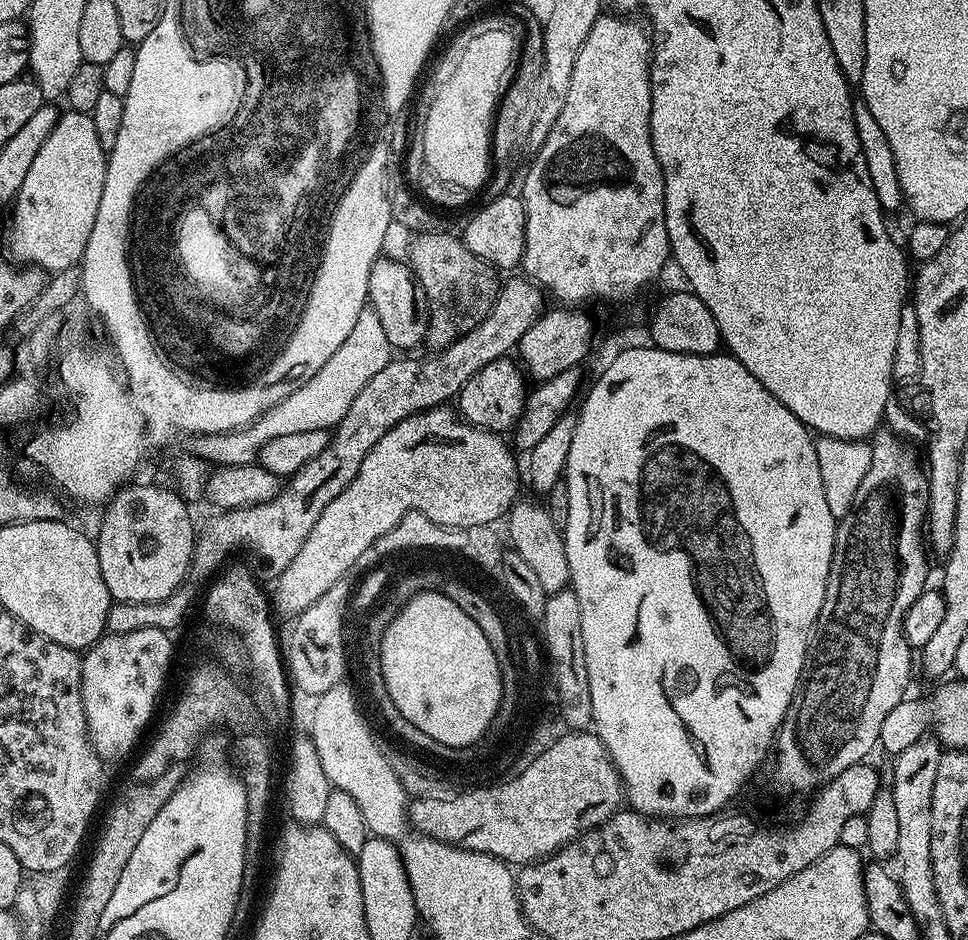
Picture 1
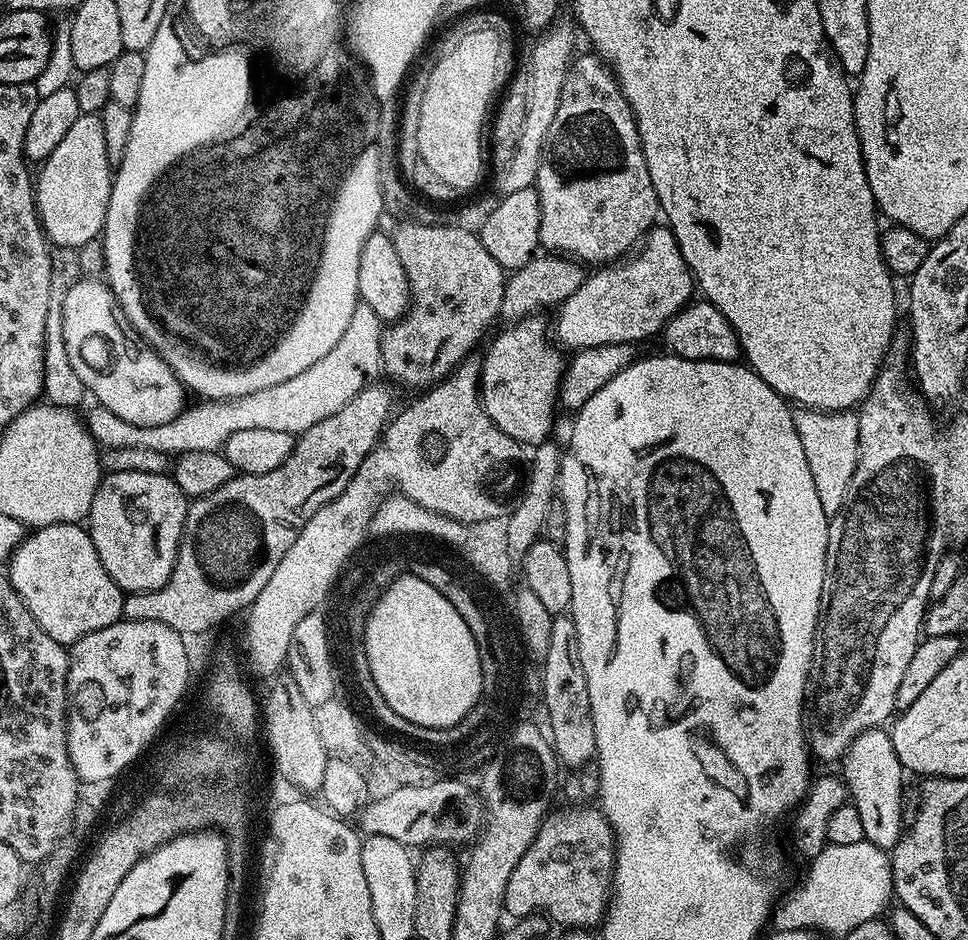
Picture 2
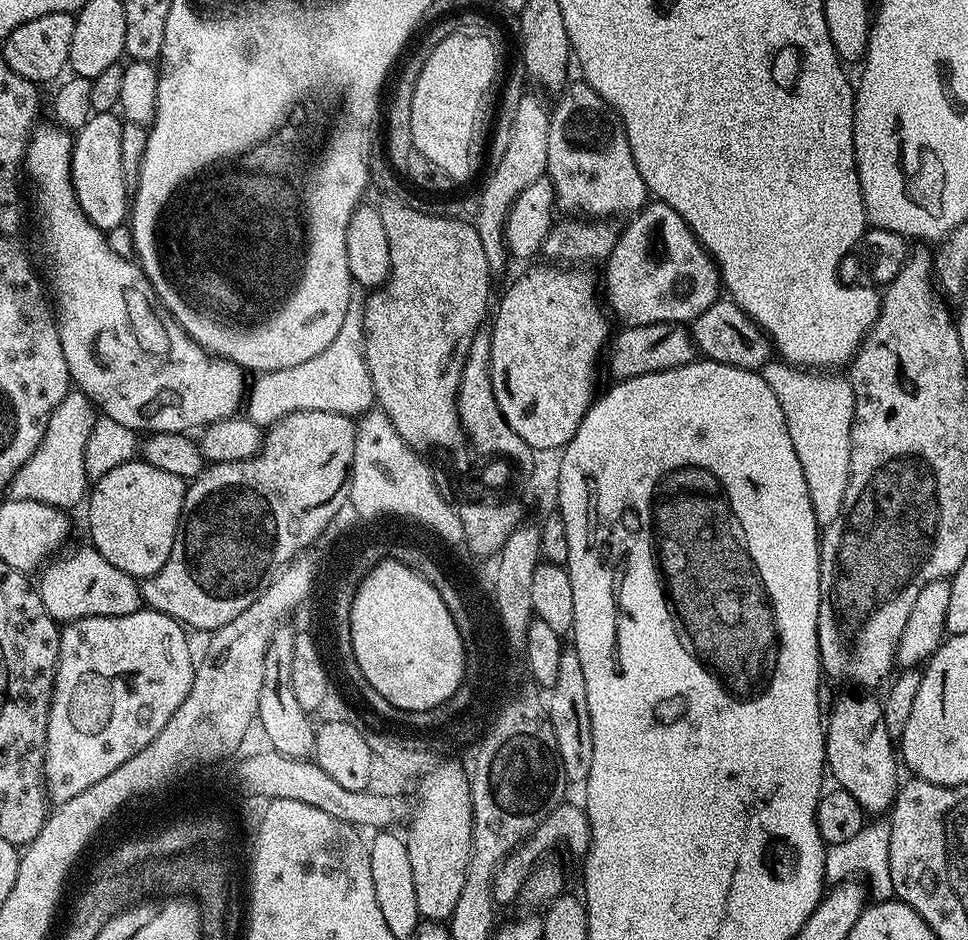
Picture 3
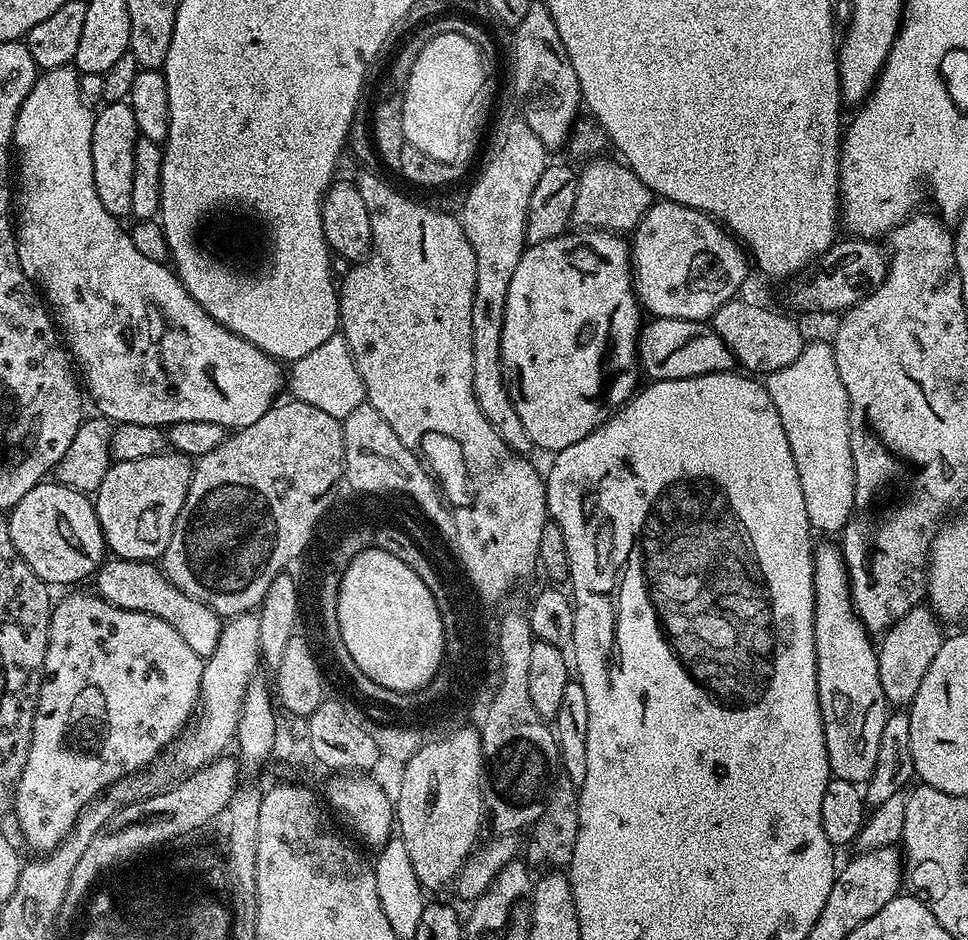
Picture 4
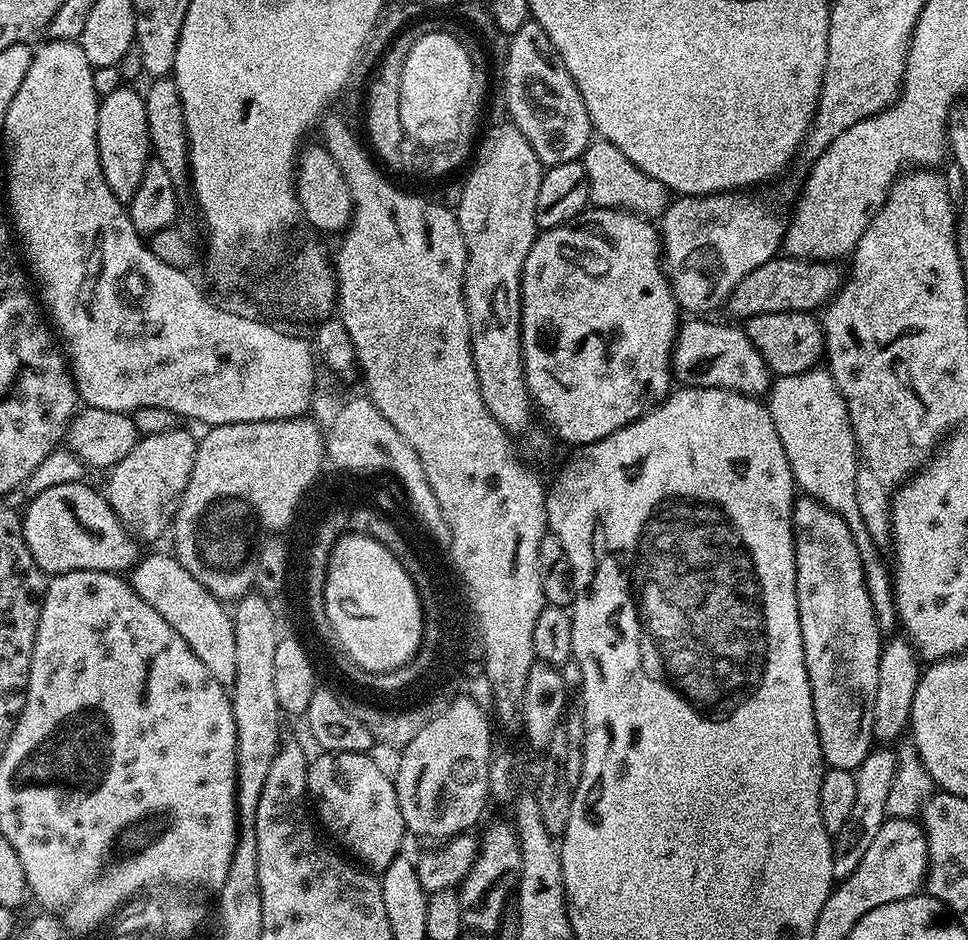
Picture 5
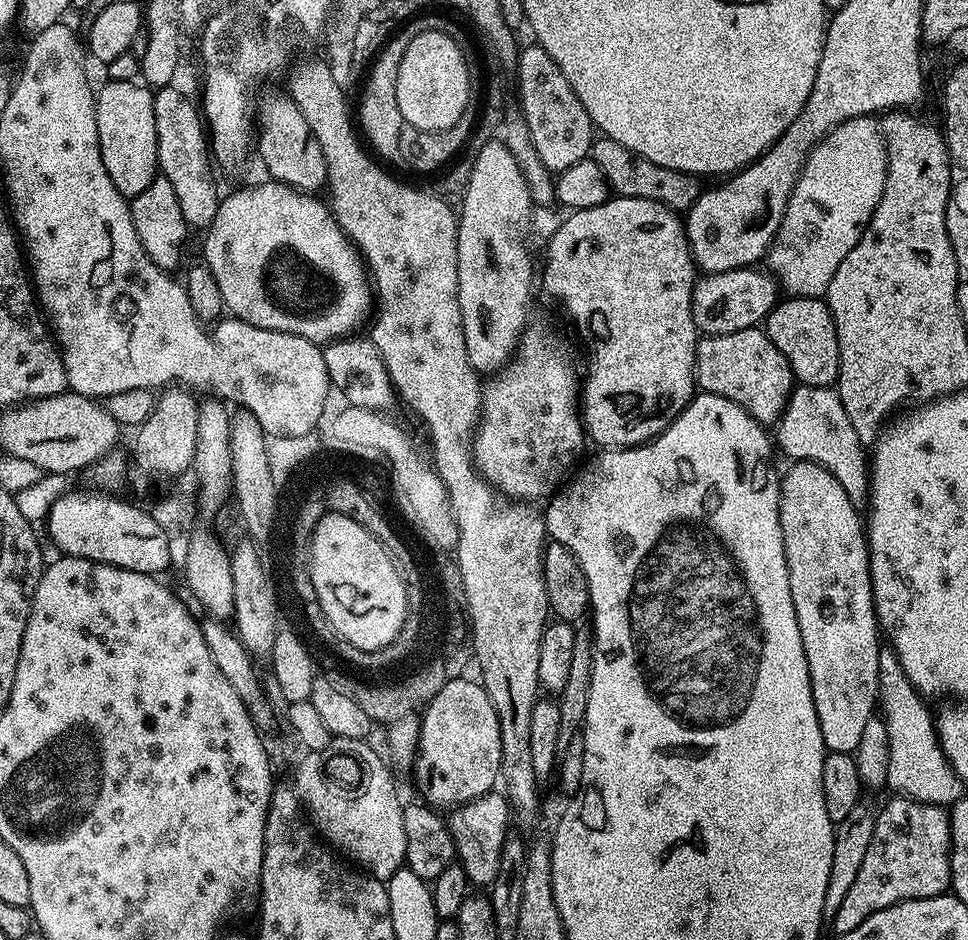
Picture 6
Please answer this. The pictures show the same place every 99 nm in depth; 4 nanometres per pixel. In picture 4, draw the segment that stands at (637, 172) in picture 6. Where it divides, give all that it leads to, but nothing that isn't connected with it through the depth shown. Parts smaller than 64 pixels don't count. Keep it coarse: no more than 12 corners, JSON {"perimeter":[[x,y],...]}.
{"perimeter":[[627,164],[579,169],[572,224],[631,233],[654,193]]}

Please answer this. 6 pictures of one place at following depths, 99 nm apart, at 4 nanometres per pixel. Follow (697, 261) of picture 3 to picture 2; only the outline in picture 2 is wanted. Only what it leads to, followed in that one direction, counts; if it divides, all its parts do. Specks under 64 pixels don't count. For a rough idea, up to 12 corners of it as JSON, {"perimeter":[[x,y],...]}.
{"perimeter":[[671,228],[555,309],[568,350],[659,337],[694,296]]}

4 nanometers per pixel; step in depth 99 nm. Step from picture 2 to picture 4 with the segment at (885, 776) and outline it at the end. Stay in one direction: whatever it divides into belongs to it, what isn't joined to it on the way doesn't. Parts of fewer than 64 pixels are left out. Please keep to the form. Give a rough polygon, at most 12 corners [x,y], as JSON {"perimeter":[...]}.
{"perimeter":[[835,543],[815,545],[828,770],[863,786],[890,711]]}

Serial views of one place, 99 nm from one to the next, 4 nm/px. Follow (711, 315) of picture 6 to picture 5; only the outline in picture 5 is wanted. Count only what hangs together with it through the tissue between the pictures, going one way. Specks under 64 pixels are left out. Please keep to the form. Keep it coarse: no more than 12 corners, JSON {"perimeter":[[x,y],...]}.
{"perimeter":[[778,254],[728,296],[732,316],[823,309],[834,262]]}

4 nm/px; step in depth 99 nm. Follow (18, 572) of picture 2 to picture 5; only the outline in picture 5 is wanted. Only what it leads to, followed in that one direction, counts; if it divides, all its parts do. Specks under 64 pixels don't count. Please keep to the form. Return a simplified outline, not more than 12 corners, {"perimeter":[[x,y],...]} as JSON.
{"perimeter":[[164,552],[130,583],[230,686],[238,650],[229,609]]}

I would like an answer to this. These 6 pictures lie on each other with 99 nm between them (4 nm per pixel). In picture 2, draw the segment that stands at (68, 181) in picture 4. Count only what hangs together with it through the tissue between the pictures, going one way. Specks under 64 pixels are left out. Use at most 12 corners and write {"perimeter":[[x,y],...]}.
{"perimeter":[[80,278],[62,306],[66,354],[99,407],[149,428],[184,388],[124,333],[116,296]]}

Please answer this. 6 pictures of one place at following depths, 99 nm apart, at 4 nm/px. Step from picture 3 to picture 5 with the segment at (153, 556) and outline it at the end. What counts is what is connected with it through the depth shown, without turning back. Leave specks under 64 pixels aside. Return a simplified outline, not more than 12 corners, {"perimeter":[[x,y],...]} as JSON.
{"perimeter":[[141,436],[107,473],[108,505],[137,541],[169,531],[197,437]]}

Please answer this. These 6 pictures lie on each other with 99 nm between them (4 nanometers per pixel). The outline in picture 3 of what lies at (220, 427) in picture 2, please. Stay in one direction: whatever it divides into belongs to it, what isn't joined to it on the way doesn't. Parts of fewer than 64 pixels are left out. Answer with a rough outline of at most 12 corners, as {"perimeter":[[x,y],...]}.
{"perimeter":[[363,295],[342,330],[298,366],[260,372],[246,415],[302,410],[359,418],[376,404],[364,357]]}

